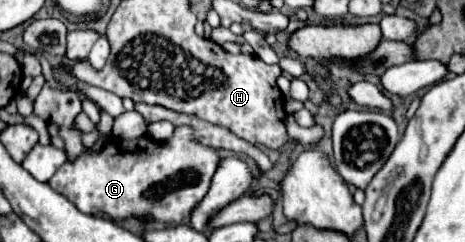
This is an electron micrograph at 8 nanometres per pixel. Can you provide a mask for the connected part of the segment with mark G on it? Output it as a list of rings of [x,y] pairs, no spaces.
[[[189,126],[175,128],[173,136],[167,142],[155,142],[151,138],[135,138],[135,140],[115,140],[119,150],[111,150],[111,140],[97,152],[81,152],[77,160],[67,160],[55,176],[49,180],[49,186],[71,200],[83,214],[97,214],[99,210],[109,214],[113,220],[137,218],[143,214],[151,214],[157,222],[179,224],[187,218],[193,208],[203,200],[205,192],[209,190],[213,172],[221,162],[219,152],[213,146],[201,144]]]

